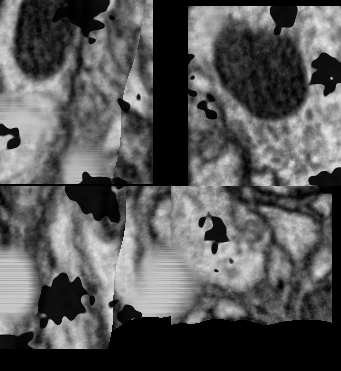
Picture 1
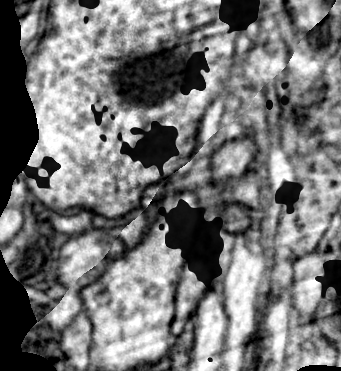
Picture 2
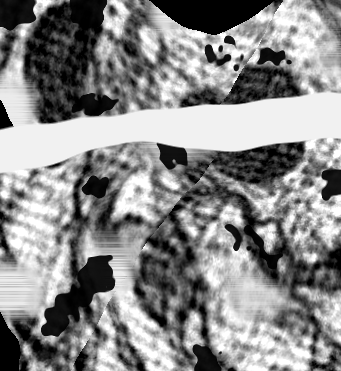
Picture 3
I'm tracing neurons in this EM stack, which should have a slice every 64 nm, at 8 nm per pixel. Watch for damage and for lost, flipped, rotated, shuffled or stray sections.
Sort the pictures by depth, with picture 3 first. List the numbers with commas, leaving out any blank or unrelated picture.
3, 1, 2

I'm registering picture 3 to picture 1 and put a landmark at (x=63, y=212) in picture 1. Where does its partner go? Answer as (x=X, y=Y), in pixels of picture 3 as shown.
(x=86, y=322)

